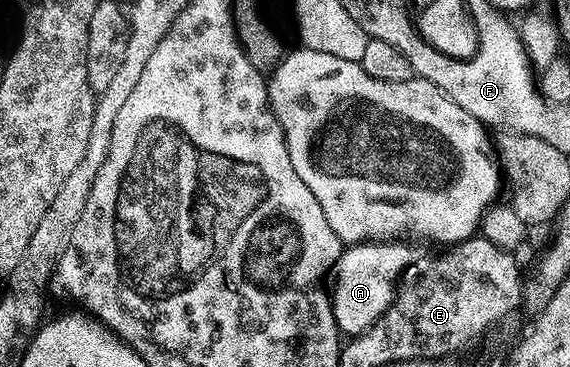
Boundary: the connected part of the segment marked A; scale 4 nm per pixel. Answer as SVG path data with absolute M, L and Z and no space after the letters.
M404 239L365 241L349 244L341 252L334 266L336 286L330 289L332 318L336 320L337 330L341 334L364 333L390 307L394 283L401 280L404 270L418 257L418 253L408 245L411 244Z

